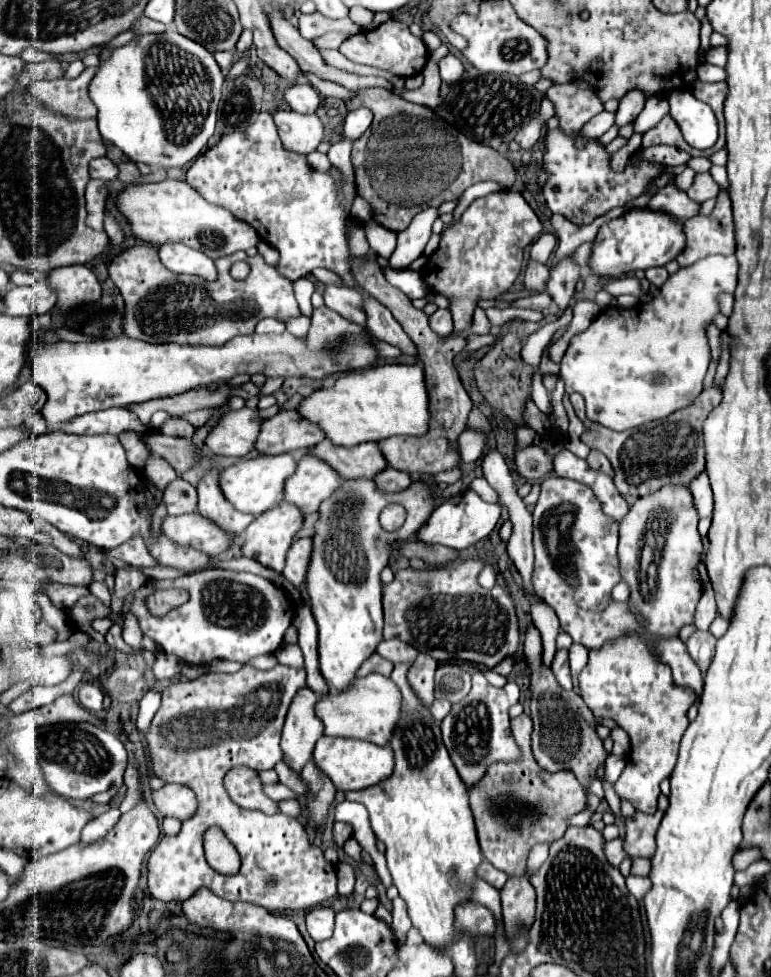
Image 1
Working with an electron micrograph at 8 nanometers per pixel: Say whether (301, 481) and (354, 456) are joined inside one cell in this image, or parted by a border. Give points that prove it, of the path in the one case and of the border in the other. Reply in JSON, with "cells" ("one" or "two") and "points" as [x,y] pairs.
{"cells":"two","points":[[305,452],[328,463],[332,470],[335,470],[336,474],[342,477],[342,480]]}

